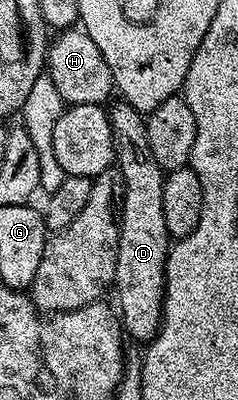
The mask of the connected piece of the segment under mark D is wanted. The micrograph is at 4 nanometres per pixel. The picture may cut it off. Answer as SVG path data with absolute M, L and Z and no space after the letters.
M116 100L108 110L108 119L116 145L115 165L124 181L124 196L118 207L120 235L114 283L115 305L125 333L131 339L137 338L140 344L147 344L156 337L164 323L164 274L170 249L166 216L162 212L162 184L166 172L158 160L154 160L148 123L141 111L135 110L128 102Z

